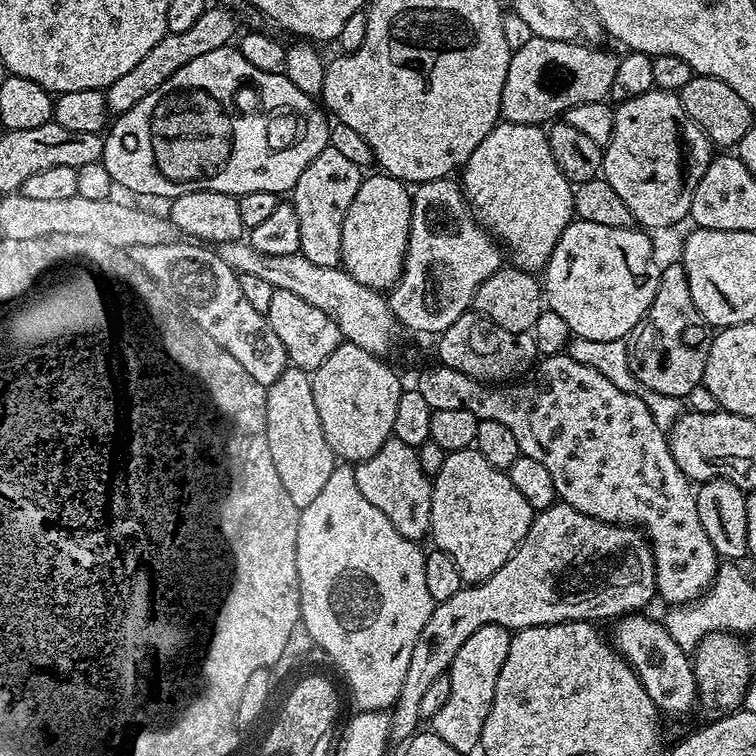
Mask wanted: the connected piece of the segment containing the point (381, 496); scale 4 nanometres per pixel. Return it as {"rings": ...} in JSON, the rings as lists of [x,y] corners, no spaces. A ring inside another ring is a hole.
{"rings":[[[390,438],[374,454],[374,458],[366,458],[355,465],[358,490],[362,490],[362,498],[370,502],[370,506],[378,506],[386,518],[407,540],[423,541],[429,535],[432,526],[432,480],[418,466],[418,454],[415,448],[406,446],[406,442]]]}

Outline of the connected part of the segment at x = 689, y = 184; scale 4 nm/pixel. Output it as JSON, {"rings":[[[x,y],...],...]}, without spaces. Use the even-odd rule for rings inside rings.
{"rings":[[[653,90],[646,94],[638,94],[638,98],[619,101],[615,105],[612,117],[614,126],[610,142],[603,148],[602,177],[622,198],[633,221],[644,230],[668,228],[679,220],[687,221],[694,190],[702,174],[706,174],[706,166],[714,155],[714,145],[708,135],[686,114],[680,104],[679,95],[675,92]]]}

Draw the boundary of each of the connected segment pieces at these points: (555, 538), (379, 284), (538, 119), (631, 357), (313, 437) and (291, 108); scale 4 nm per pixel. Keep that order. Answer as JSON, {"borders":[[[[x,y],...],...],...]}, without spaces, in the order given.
{"borders":[[[[563,502],[539,509],[532,517],[530,530],[526,530],[526,538],[503,566],[481,584],[461,586],[458,594],[436,604],[430,618],[426,618],[426,626],[422,626],[414,650],[410,650],[406,682],[402,682],[402,690],[390,709],[392,740],[407,741],[421,727],[418,702],[422,702],[422,694],[434,678],[447,673],[454,654],[474,630],[491,624],[519,630],[574,620],[612,622],[647,609],[644,607],[656,599],[652,545],[639,527],[607,524]]],[[[365,175],[358,186],[358,194],[354,194],[354,202],[350,202],[350,210],[346,210],[346,222],[342,222],[342,258],[341,265],[362,286],[370,286],[377,290],[391,289],[404,268],[404,255],[410,238],[410,218],[412,217],[412,192],[409,185],[393,176]]],[[[532,36],[530,42],[526,42],[526,46],[515,49],[510,58],[510,70],[506,70],[506,86],[502,86],[502,106],[500,107],[501,117],[503,117],[503,119],[509,124],[534,124],[537,126],[544,126],[549,122],[555,121],[557,118],[563,117],[566,110],[570,110],[582,102],[598,102],[599,100],[607,101],[612,95],[614,74],[618,71],[618,56],[617,53],[603,52],[600,48],[602,47],[593,46],[591,43],[577,41],[550,41],[547,38]]],[[[665,263],[660,269],[658,290],[654,294],[654,302],[650,302],[647,314],[634,326],[634,330],[627,337],[628,361],[632,373],[641,388],[649,388],[658,394],[687,398],[690,390],[701,387],[704,383],[706,358],[712,345],[713,333],[710,325],[704,321],[702,314],[698,314],[698,306],[694,306],[694,298],[690,298],[690,282],[686,278],[683,263]]],[[[289,366],[278,382],[267,385],[266,438],[274,470],[278,470],[290,502],[298,509],[310,506],[337,468],[338,460],[330,450],[330,442],[326,442],[326,434],[322,434],[322,418],[318,418],[318,406],[314,406],[312,377],[305,369]]],[[[229,46],[210,50],[210,54],[202,54],[202,58],[194,58],[194,62],[186,62],[186,66],[182,66],[182,70],[174,70],[174,74],[170,74],[170,78],[166,78],[166,82],[158,86],[158,90],[146,94],[146,98],[142,98],[138,106],[119,113],[111,121],[104,136],[102,162],[106,170],[110,170],[113,185],[120,187],[121,184],[126,191],[137,192],[140,196],[171,198],[190,194],[194,190],[214,190],[237,198],[242,194],[254,194],[254,190],[270,190],[277,194],[288,194],[298,182],[298,178],[302,178],[302,170],[306,170],[306,166],[310,166],[310,162],[314,162],[314,158],[318,158],[318,154],[322,154],[322,150],[329,147],[329,127],[330,120],[325,109],[313,97],[302,94],[302,90],[298,90],[298,86],[294,86],[294,82],[290,82],[283,74],[266,74],[266,70],[258,70],[250,66],[250,62],[242,58],[240,51]]]]}

